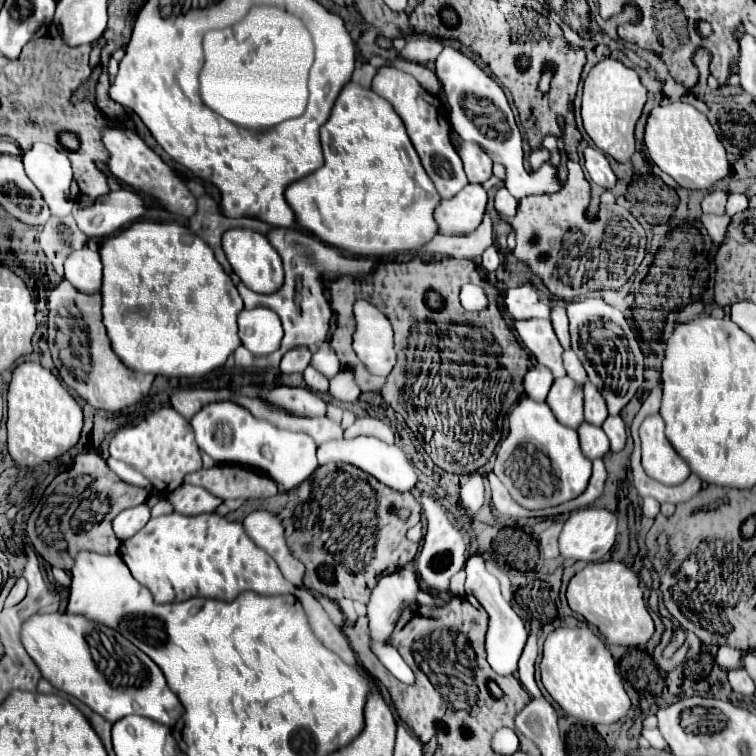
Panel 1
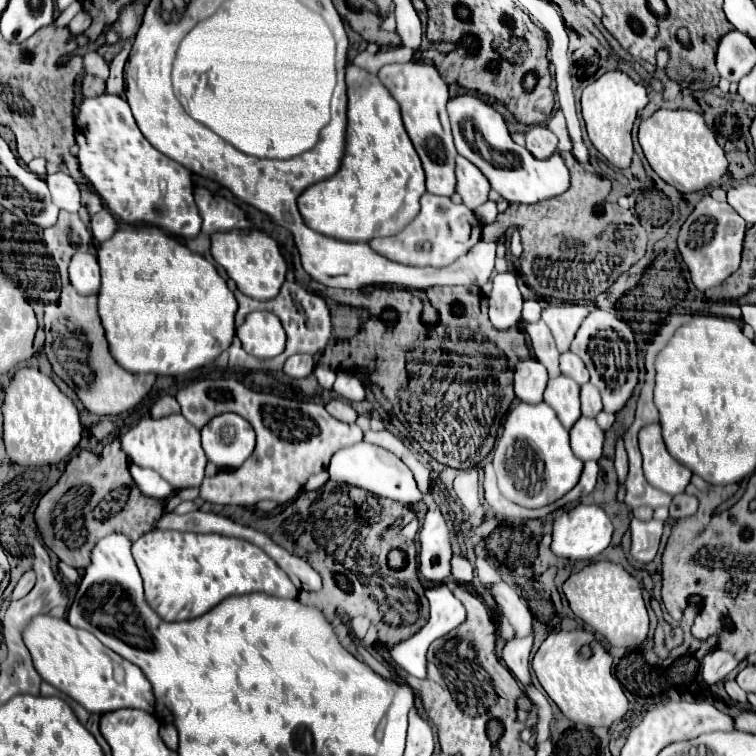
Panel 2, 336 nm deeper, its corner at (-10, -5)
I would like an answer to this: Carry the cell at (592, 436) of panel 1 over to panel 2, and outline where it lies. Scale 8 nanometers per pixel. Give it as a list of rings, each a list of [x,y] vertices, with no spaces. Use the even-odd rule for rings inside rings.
[[[582,417],[576,421],[576,425],[570,429],[570,445],[572,451],[582,459],[594,459],[598,461],[602,457],[602,445],[604,445],[604,431],[598,427],[596,419]]]

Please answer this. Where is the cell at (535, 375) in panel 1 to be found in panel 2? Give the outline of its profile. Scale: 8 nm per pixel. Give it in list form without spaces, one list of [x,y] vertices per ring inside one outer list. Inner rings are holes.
[[[534,357],[520,361],[514,373],[514,391],[516,397],[524,403],[542,403],[548,383],[546,367]]]

